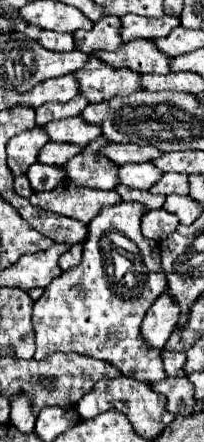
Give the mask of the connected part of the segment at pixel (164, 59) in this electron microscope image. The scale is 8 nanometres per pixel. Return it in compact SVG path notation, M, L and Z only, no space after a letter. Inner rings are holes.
M134 39L122 45L118 51L112 53L96 53L98 59L112 67L128 67L138 73L170 73L170 55L162 55L158 47L152 45L150 39Z

